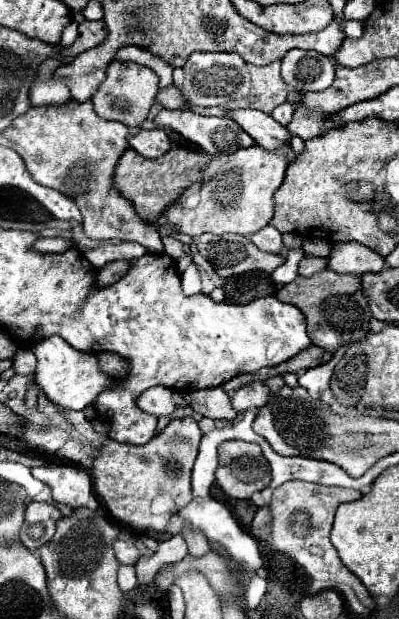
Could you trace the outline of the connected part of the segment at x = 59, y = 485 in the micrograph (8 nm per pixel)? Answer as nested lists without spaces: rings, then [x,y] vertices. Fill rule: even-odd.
[[[57,464],[33,468],[31,474],[43,480],[53,490],[53,500],[75,508],[99,508],[99,500],[93,492],[93,482],[87,470],[73,464]]]

